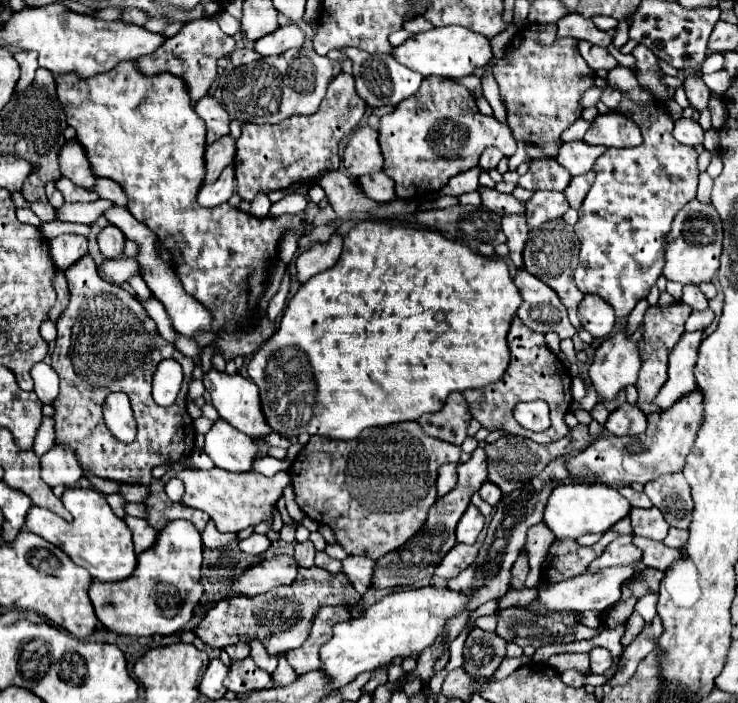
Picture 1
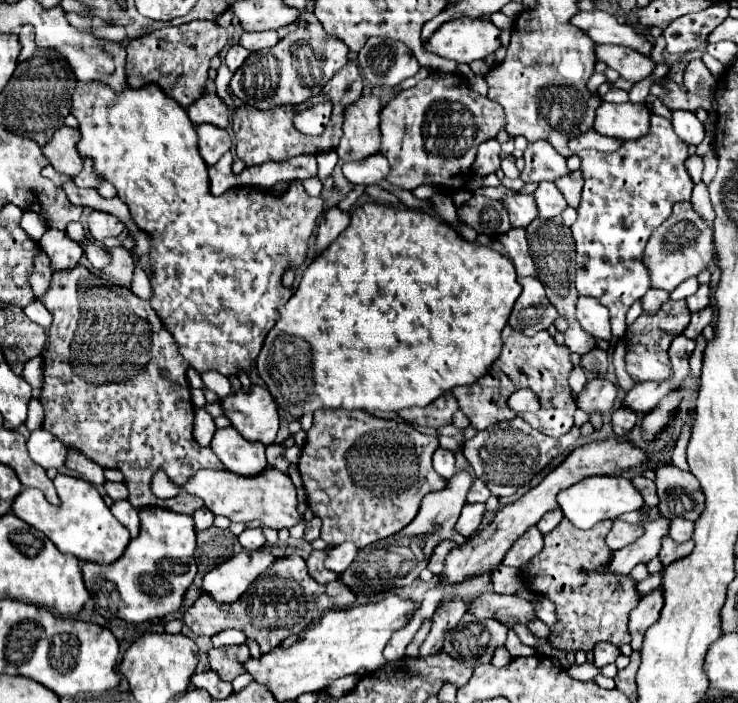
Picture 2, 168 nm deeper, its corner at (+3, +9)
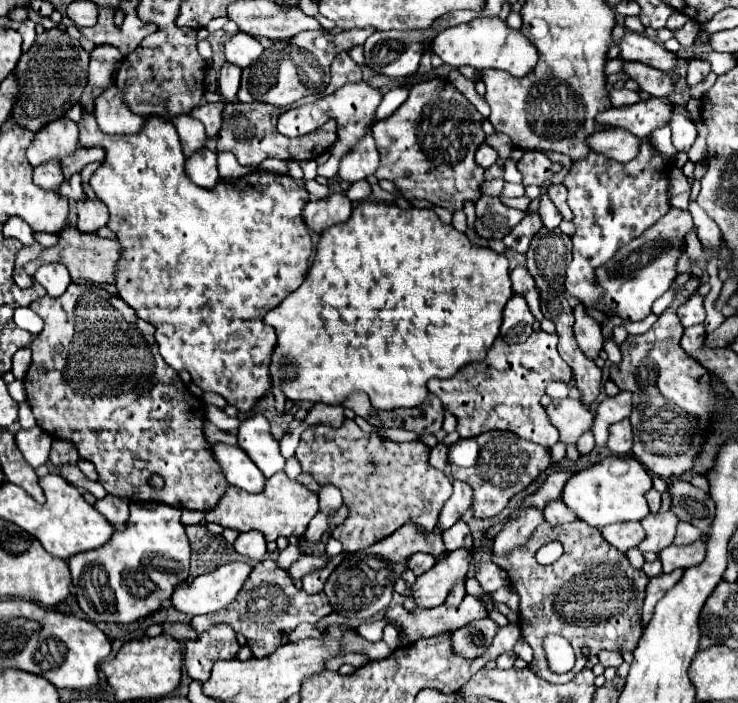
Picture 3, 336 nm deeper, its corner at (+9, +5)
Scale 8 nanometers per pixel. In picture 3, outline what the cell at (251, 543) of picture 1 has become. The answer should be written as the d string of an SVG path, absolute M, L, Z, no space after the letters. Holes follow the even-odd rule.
M246 531L238 535L234 549L252 561L262 561L266 555L266 539L260 531Z

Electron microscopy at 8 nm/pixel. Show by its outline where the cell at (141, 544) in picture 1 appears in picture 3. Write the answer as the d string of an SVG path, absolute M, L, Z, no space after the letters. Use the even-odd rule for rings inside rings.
M106 495L104 499L98 499L94 507L114 525L114 529L124 529L128 519L128 501L120 499L116 495Z

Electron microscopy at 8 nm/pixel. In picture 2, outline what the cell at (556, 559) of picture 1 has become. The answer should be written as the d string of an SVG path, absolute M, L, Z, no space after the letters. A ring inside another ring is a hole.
M562 519L560 525L544 535L544 549L534 555L522 567L524 583L536 593L548 597L558 607L558 625L552 627L550 641L562 651L590 651L596 643L606 641L612 645L624 645L630 641L628 615L638 605L640 597L636 593L636 583L626 577L626 581L614 585L614 581L602 581L602 577L582 577L586 569L598 569L610 549L606 549L604 535L610 531L612 521L602 521L594 529L582 531L574 529L570 521Z

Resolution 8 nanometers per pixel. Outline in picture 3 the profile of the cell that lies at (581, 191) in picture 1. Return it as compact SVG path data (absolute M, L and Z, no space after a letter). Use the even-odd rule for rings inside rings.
M552 185L552 187L548 189L548 197L550 197L552 203L556 205L556 209L562 213L562 217L564 217L566 221L572 221L572 211L570 211L568 205L566 205L566 189L564 189L564 185Z

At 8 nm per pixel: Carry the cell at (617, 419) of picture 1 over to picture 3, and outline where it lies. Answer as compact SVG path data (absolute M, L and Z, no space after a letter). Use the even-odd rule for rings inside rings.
M622 419L612 425L608 437L608 449L614 455L628 455L632 449L632 427L628 419Z

